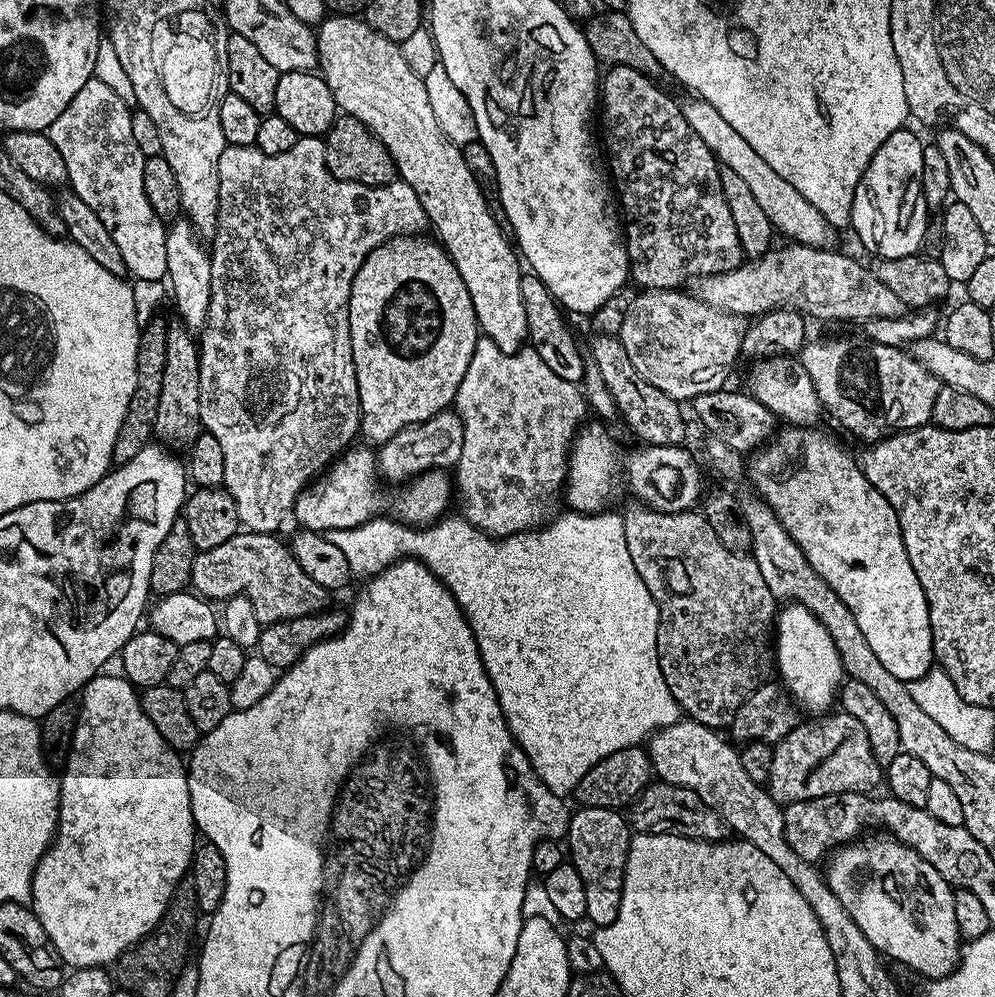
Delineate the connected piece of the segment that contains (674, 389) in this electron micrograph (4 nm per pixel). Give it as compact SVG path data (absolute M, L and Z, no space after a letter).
M658 288L644 290L637 295L626 311L619 337L622 346L626 346L626 354L634 370L638 370L638 374L642 374L642 378L646 378L650 386L658 386L662 394L677 402L691 402L696 395L710 394L711 391L723 389L729 383L728 375L731 374L736 359L742 356L745 331L741 317L706 306L695 295L688 293L687 296L684 290Z

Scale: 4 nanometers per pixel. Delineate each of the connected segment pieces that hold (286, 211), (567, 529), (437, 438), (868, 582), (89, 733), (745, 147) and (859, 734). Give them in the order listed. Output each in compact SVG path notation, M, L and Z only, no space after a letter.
M300 136L294 142L294 146L290 146L290 150L286 150L286 154L278 154L277 156L274 154L262 154L262 150L258 150L255 146L247 148L246 146L229 144L222 150L222 158L218 158L218 222L216 223L216 233L212 235L210 241L210 255L212 257L210 262L210 306L206 322L198 336L198 347L200 349L200 426L203 431L214 434L214 438L218 438L218 446L222 446L222 463L226 466L223 487L227 488L234 498L234 506L238 506L238 518L247 531L275 533L277 531L276 527L287 516L289 519L290 513L295 509L296 499L300 491L307 488L313 480L317 479L331 465L332 461L337 459L355 441L352 439L358 436L360 399L358 398L358 386L356 385L356 367L352 361L350 322L348 321L350 286L354 282L354 274L358 274L364 259L378 246L382 246L388 240L393 240L395 236L410 236L423 233L428 227L428 215L426 210L422 210L422 202L418 202L418 194L414 194L414 190L404 180L397 178L382 186L366 186L358 182L334 178L334 174L330 174L330 170L326 166L324 141L319 136Z
M568 510L557 516L551 524L545 524L543 528L531 532L520 532L517 536L505 536L500 539L479 532L474 525L459 514L445 515L436 523L427 526L413 526L395 518L384 519L368 520L362 526L354 526L346 530L336 528L327 533L327 538L330 542L334 542L334 546L338 546L338 551L346 558L346 566L350 566L353 577L371 578L380 572L385 572L398 560L419 560L448 587L450 594L464 611L464 616L472 628L484 669L494 686L494 694L498 698L500 709L508 723L508 729L512 732L516 744L532 763L532 768L538 774L540 781L552 792L557 794L575 793L576 782L583 778L586 770L590 770L595 764L602 762L602 758L623 748L635 748L643 745L660 729L681 719L680 704L674 698L674 694L670 694L670 690L666 686L666 678L662 678L662 670L658 666L656 639L660 625L660 611L656 605L656 599L650 594L650 590L646 590L646 582L642 582L638 570L634 570L634 558L630 558L630 550L626 546L624 517L619 511L616 513L605 510L589 514Z
M445 410L434 414L421 424L411 424L408 428L398 430L394 438L390 438L378 448L378 472L388 480L408 482L424 472L433 470L455 469L458 458L462 454L462 422L460 415L454 410Z
M784 426L784 429L781 427L763 447L753 451L750 459L752 461L749 464L747 461L746 472L748 468L748 476L752 479L753 486L756 487L753 488L755 495L765 500L770 506L770 510L774 510L774 514L778 518L778 522L782 522L786 534L790 534L790 538L794 538L794 542L798 542L802 554L806 554L806 562L810 562L810 566L814 566L814 570L818 570L820 577L828 583L830 590L834 590L834 594L838 594L838 598L842 598L842 602L846 602L846 606L850 606L850 614L854 614L863 636L866 637L866 643L874 649L874 655L882 662L882 666L886 666L886 670L890 670L890 674L894 674L894 678L905 682L922 678L922 674L926 674L934 667L932 631L930 630L930 614L928 613L926 594L922 594L918 574L914 574L914 566L910 566L910 558L906 554L906 546L902 542L902 530L898 526L898 514L890 506L890 502L886 502L884 495L874 486L870 486L866 474L860 469L857 457L851 456L834 437L819 432L816 426Z
M116 674L116 676L98 675L90 683L84 685L78 696L78 707L80 716L76 719L76 729L72 735L72 749L68 751L66 767L63 769L63 771L65 770L64 776L62 772L60 780L60 813L56 823L56 834L52 837L52 843L48 845L48 849L45 850L43 858L38 862L32 875L32 899L30 901L32 912L38 918L38 922L42 922L42 930L46 930L48 943L54 946L61 961L72 970L115 965L127 948L132 948L135 944L140 943L145 936L156 929L160 919L164 916L164 911L168 909L172 895L176 893L177 886L189 875L192 853L196 851L198 843L198 829L190 806L185 761L182 759L181 753L168 745L162 738L162 734L158 734L158 730L154 730L154 722L150 722L150 718L146 718L140 705L137 689L130 681L125 680L120 674Z
M699 98L688 99L692 100L680 104L680 112L686 122L694 130L694 134L698 134L702 142L706 142L708 149L723 167L734 170L734 174L739 174L744 179L747 188L754 194L754 199L762 206L766 218L770 218L773 229L797 244L805 244L811 248L836 248L837 229L832 228L826 218L822 218L814 205L806 202L806 198L802 198L802 194L798 194L798 190L794 190L794 186L790 186L790 182L782 178L782 174L772 169L758 155L758 150L754 150L754 146L750 146L750 142L746 142L746 138L742 138L742 134L738 134L738 130L734 130L730 122L726 122L726 118L722 118L722 114L718 114L718 110L710 106L710 102Z
M832 710L823 719L813 720L816 720L813 724L797 723L796 728L773 747L774 766L770 766L766 787L777 804L783 806L843 792L868 794L879 784L881 787L882 765L874 758L866 730L853 716Z

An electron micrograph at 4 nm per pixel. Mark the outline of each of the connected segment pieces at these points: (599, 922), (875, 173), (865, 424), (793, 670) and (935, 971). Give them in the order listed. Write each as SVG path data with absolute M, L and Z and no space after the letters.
M577 807L569 815L566 848L570 853L570 862L578 870L582 886L586 889L587 923L592 923L596 928L604 928L618 918L632 837L627 819L615 808Z
M907 127L900 128L870 158L858 186L854 190L854 202L852 203L851 231L856 231L860 244L868 252L873 252L873 257L889 260L890 258L902 258L903 256L915 256L921 251L920 243L928 232L928 215L930 209L926 198L922 194L922 154L925 141L919 140L914 133L908 132Z
M859 335L805 343L798 353L800 365L810 374L823 411L864 442L885 440L896 432L929 423L934 398L942 387L935 376L911 359L907 351L890 345L862 342Z
M791 602L785 603L776 617L774 668L777 673L780 671L779 679L790 693L791 699L801 709L804 707L808 712L816 712L812 714L824 714L833 707L845 679L834 638L826 634L826 626L822 626L822 622L818 622L818 618L810 614L806 606Z
M876 834L849 842L827 857L826 879L830 890L834 890L838 902L846 906L846 914L850 914L858 930L866 934L866 942L870 942L870 946L874 946L881 957L889 961L897 960L920 975L928 976L929 981L948 976L956 969L962 951L962 937L954 918L952 885L942 878L942 874L938 874L938 870L934 870L934 866L930 866L930 862L926 862L926 858L905 846L901 840L895 840L887 834L872 835Z

